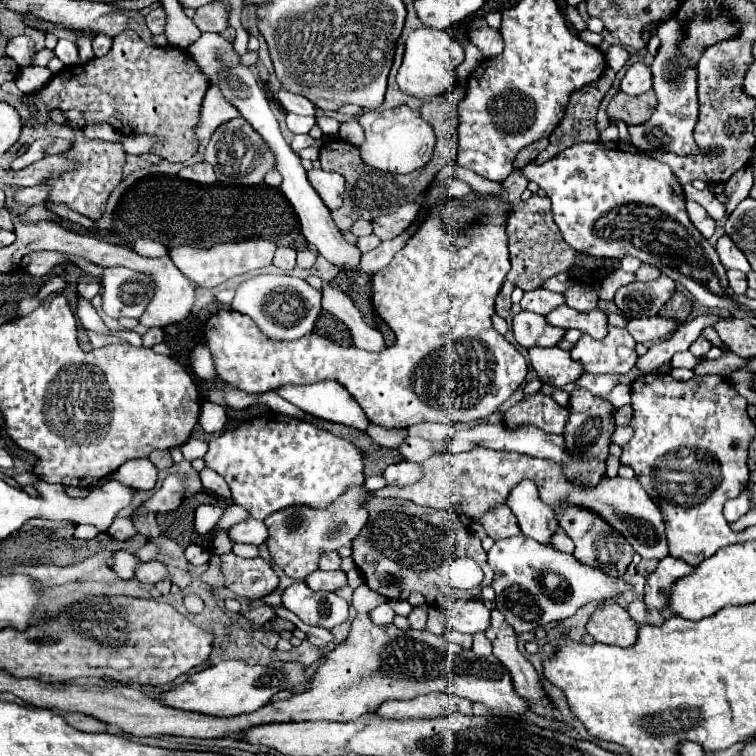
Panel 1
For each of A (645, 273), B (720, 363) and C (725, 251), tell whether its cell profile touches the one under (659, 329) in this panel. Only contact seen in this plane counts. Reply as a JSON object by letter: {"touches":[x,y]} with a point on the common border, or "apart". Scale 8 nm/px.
{"A":"apart","B":"apart","C":"apart"}

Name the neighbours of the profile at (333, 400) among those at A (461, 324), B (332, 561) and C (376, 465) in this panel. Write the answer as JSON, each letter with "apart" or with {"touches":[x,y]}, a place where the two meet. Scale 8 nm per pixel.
{"A":{"touches":[335,381]},"B":"apart","C":{"touches":[335,422]}}

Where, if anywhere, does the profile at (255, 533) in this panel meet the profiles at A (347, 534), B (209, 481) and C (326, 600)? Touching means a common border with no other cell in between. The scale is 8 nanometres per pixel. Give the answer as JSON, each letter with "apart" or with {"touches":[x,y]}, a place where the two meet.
{"A":{"touches":[267,530]},"B":"apart","C":"apart"}

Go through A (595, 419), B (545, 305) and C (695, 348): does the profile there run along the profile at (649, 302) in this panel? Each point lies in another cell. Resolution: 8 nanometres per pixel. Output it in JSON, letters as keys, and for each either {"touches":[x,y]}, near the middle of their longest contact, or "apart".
{"A":"apart","B":"apart","C":"apart"}

